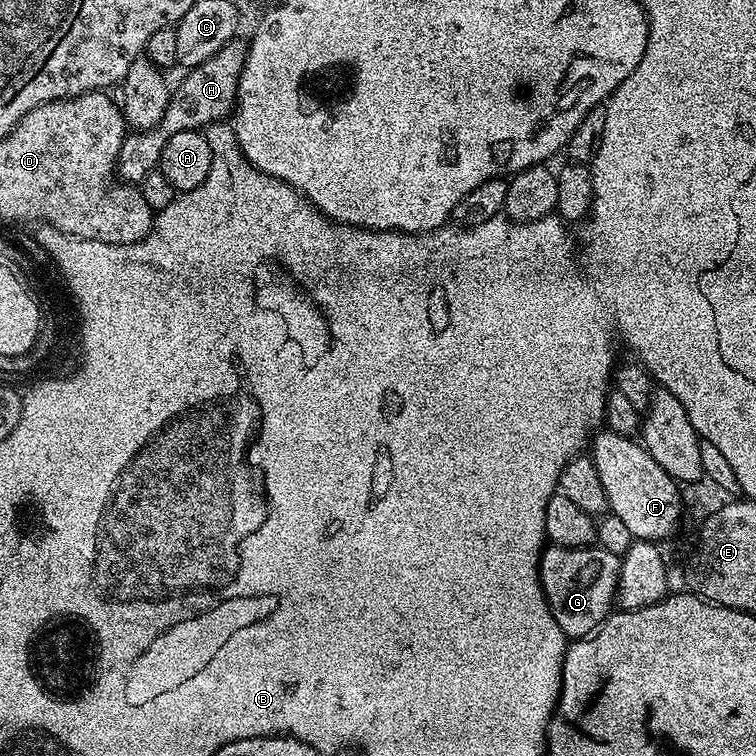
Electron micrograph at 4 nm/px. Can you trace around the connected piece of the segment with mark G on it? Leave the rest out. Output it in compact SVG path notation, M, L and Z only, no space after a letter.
M561 544L545 547L540 562L540 585L565 637L582 640L596 632L612 615L616 604L616 575L620 557L599 546L564 548Z

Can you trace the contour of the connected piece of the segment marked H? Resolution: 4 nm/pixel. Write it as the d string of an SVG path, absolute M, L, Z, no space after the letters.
M243 39L226 42L214 58L206 58L197 68L183 73L184 81L172 88L172 97L166 106L166 114L152 128L132 130L125 135L122 150L116 163L117 177L125 184L139 186L146 174L157 171L162 146L174 134L182 130L204 130L208 125L223 121L233 115L236 106L236 91L240 85L240 75L248 57L248 46Z

